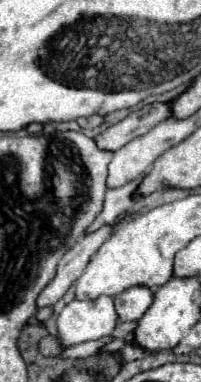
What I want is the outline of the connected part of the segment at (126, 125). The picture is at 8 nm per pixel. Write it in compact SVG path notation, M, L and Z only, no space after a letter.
M166 103L144 105L144 107L136 109L136 111L132 111L120 123L116 123L116 125L108 127L106 131L102 131L100 135L96 135L94 141L96 141L100 151L118 151L128 141L148 133L156 123L160 123L160 121L164 121L168 117L170 117L170 111L168 111Z

